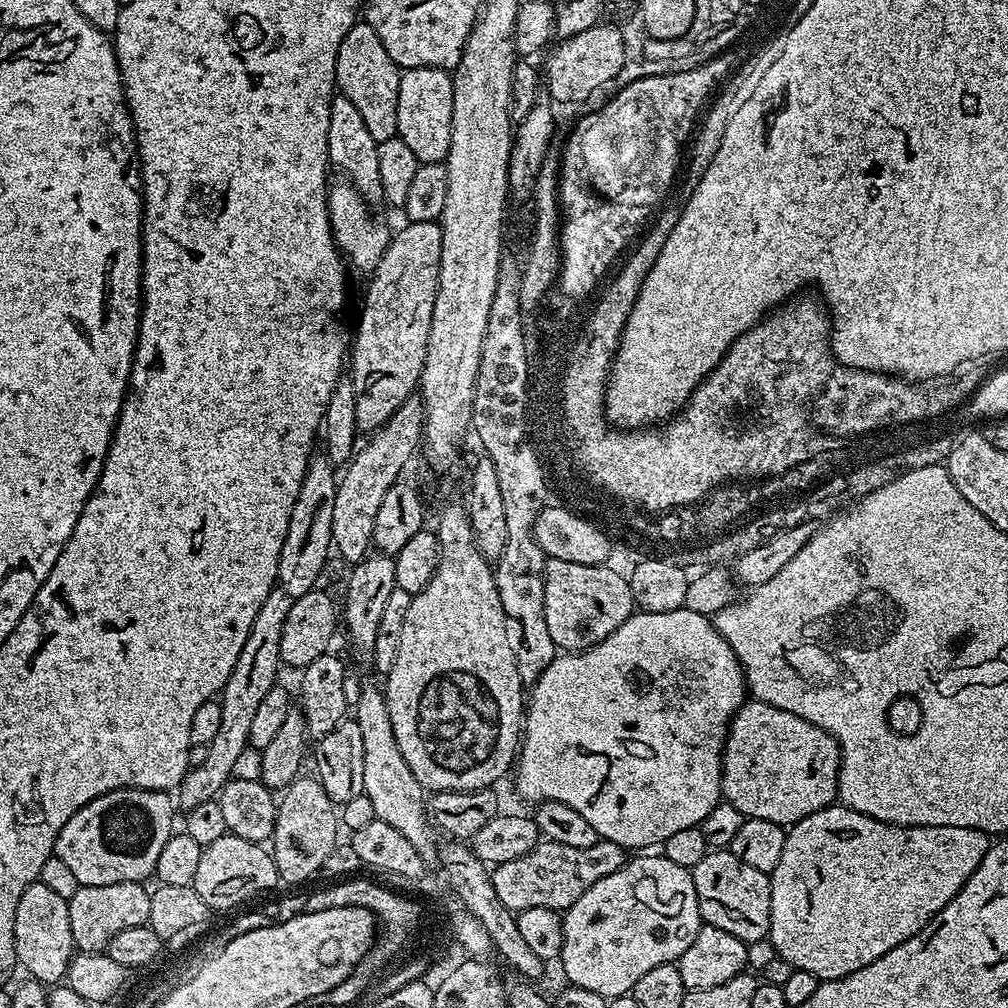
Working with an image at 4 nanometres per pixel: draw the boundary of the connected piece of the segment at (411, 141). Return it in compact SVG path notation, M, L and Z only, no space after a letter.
M410 68L400 73L398 130L396 135L410 146L421 164L438 164L448 159L452 129L452 78L442 68Z

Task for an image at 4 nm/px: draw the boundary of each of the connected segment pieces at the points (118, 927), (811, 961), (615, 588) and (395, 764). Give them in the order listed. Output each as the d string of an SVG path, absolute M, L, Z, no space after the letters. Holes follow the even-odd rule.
M135 880L110 886L81 886L78 894L74 894L74 898L67 901L73 945L80 952L103 952L110 940L122 930L147 924L150 914L150 892L144 887L143 883Z
M839 802L802 818L787 829L786 846L782 846L782 858L778 858L778 866L770 873L772 889L770 890L770 930L767 939L772 941L777 956L790 962L797 972L814 974L817 981L837 980L846 974L854 974L854 970L862 970L862 966L870 966L882 954L894 950L902 942L914 938L918 930L922 930L931 920L962 890L962 886L978 870L982 858L990 847L989 833L980 832L976 828L966 826L902 826L887 824L878 818L870 818L866 814L858 814L858 810L850 810Z
M549 559L544 565L546 627L557 649L565 653L585 652L614 634L634 614L632 585L624 576L604 564L579 564Z
M378 683L368 684L354 700L354 719L362 730L362 743L366 749L366 759L362 773L364 794L374 806L376 819L387 822L414 845L414 850L422 854L426 862L438 856L437 841L432 841L433 825L426 811L426 790L414 778L414 770L406 766L402 750L398 750L398 738L394 738L394 726L390 726L390 710L386 706L383 687ZM429 824L429 825L428 825Z

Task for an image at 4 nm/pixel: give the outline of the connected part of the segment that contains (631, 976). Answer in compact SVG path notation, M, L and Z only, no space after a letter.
M636 854L633 858L625 859L624 865L618 870L614 870L614 874L606 874L606 878L598 878L598 882L594 882L594 886L590 886L590 890L586 890L582 894L582 898L578 898L578 902L574 902L574 906L570 906L567 912L562 916L562 931L564 941L560 947L559 967L564 967L564 976L569 985L573 988L581 988L582 990L594 990L594 994L605 998L613 998L615 996L627 996L631 993L633 986L638 982L638 978L642 978L642 974L654 970L654 966L662 966L663 964L676 964L680 956L686 950L686 946L690 946L690 942L694 942L694 938L698 934L698 930L702 927L700 919L700 911L698 910L698 894L694 894L694 882L692 881L692 873L689 869L677 866L674 862L670 862L670 858L666 858L662 854L656 856L648 856L652 854Z

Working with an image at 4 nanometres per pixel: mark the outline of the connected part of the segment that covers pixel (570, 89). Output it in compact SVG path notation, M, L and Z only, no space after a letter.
M607 22L595 24L573 36L563 37L559 43L556 49L553 47L547 53L548 65L542 68L542 80L546 92L560 104L580 104L583 100L590 99L626 66L621 29L616 26L614 28Z

